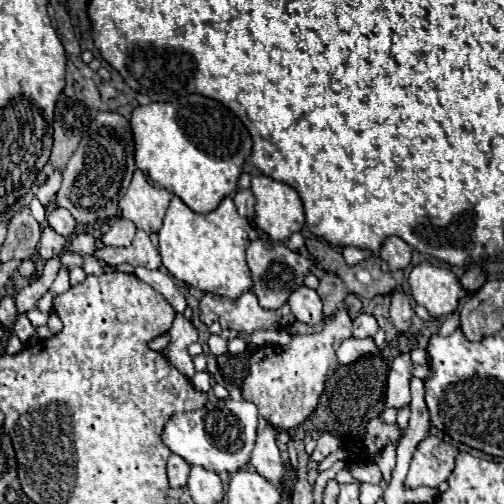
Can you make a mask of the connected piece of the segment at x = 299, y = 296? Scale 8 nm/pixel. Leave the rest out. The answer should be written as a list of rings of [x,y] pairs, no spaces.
[[[298,287],[290,299],[288,299],[288,305],[292,309],[292,313],[296,315],[298,321],[302,323],[308,323],[308,325],[318,325],[324,315],[322,315],[322,301],[318,297],[318,293],[314,289],[308,289],[308,287]]]

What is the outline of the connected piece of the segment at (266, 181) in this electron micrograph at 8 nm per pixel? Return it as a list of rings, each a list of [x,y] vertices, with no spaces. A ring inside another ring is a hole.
[[[266,175],[252,177],[256,197],[256,223],[274,241],[288,241],[304,227],[302,201],[290,185]]]

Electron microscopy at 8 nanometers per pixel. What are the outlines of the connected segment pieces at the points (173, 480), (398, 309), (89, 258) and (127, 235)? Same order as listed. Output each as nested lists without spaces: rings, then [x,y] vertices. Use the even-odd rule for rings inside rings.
[[[170,455],[170,459],[168,459],[168,479],[170,479],[170,487],[172,489],[186,487],[188,473],[190,473],[190,465],[180,455]]]
[[[396,293],[392,297],[392,305],[390,305],[390,319],[396,327],[398,333],[406,333],[410,323],[412,323],[412,305],[410,305],[410,297],[406,297],[404,293]]]
[[[86,255],[86,257],[84,257],[82,269],[84,269],[88,275],[102,275],[102,273],[104,273],[100,261],[98,261],[94,255]]]
[[[116,219],[110,225],[110,231],[104,235],[104,243],[110,247],[128,247],[134,239],[136,227],[128,219]]]

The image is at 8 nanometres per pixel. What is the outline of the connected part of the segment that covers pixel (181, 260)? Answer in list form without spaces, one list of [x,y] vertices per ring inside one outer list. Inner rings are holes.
[[[172,197],[158,237],[162,263],[178,281],[230,299],[236,299],[244,291],[250,291],[252,277],[246,265],[246,245],[250,243],[250,239],[244,231],[244,219],[238,215],[236,205],[230,197],[226,197],[218,205],[218,209],[206,215],[194,213],[182,203],[180,197]]]

